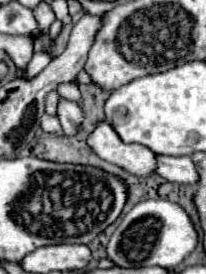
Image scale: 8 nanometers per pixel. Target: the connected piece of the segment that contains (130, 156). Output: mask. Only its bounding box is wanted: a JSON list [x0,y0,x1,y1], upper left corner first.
[86,120,156,176]

